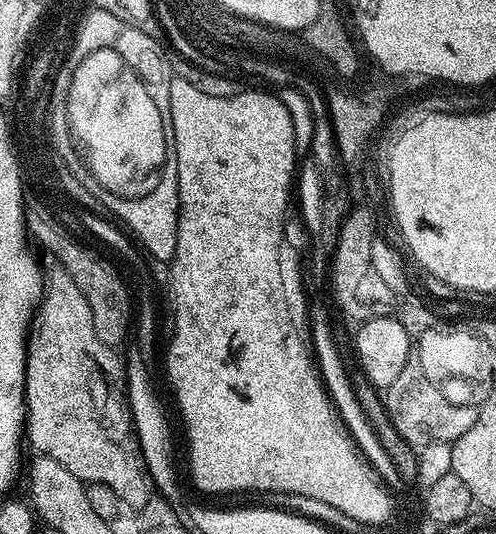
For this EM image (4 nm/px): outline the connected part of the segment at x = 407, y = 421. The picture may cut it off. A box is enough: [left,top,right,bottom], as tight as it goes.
[383,357,477,449]

